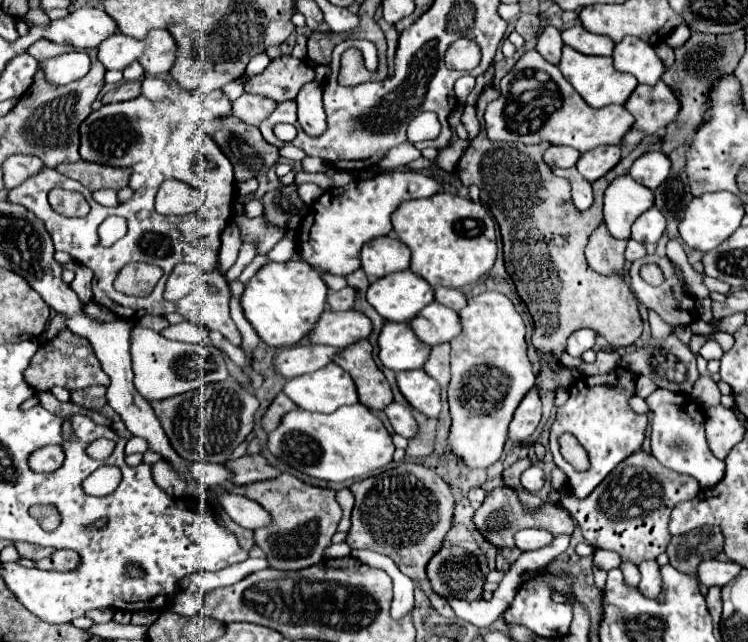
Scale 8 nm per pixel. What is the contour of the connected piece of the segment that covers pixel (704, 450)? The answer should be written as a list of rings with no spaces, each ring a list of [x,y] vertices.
[[[664,388],[654,390],[646,398],[646,404],[648,404],[650,412],[654,414],[652,434],[650,434],[652,456],[662,466],[696,478],[700,482],[700,488],[716,486],[724,476],[724,462],[718,460],[708,448],[704,427],[704,408],[700,404],[696,404],[688,394],[670,392]]]

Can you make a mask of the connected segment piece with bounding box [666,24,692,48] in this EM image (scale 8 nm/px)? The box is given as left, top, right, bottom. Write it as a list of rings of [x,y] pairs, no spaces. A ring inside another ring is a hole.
[[[680,24],[670,36],[668,36],[668,46],[672,46],[672,48],[676,48],[678,44],[682,44],[684,40],[688,40],[688,36],[692,34],[692,30],[690,30],[690,26],[688,24]]]

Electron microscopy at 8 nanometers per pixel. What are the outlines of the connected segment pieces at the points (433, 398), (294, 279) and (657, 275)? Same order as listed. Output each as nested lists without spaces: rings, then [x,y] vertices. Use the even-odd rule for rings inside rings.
[[[408,370],[396,374],[398,388],[406,400],[426,416],[440,414],[440,386],[424,370]]]
[[[304,260],[268,262],[246,284],[242,294],[242,308],[258,336],[274,348],[288,348],[300,342],[324,312],[328,286],[320,274]]]
[[[656,264],[642,266],[640,276],[642,276],[642,278],[648,282],[648,284],[652,284],[652,286],[658,286],[658,284],[662,284],[662,282],[664,282],[664,274],[662,274],[660,266],[656,266]]]

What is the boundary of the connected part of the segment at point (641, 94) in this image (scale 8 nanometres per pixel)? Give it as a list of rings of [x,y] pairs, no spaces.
[[[662,80],[654,86],[638,84],[628,102],[624,104],[632,116],[636,116],[636,124],[632,132],[624,138],[626,144],[638,144],[648,134],[658,134],[658,130],[666,128],[680,110],[680,100]]]

